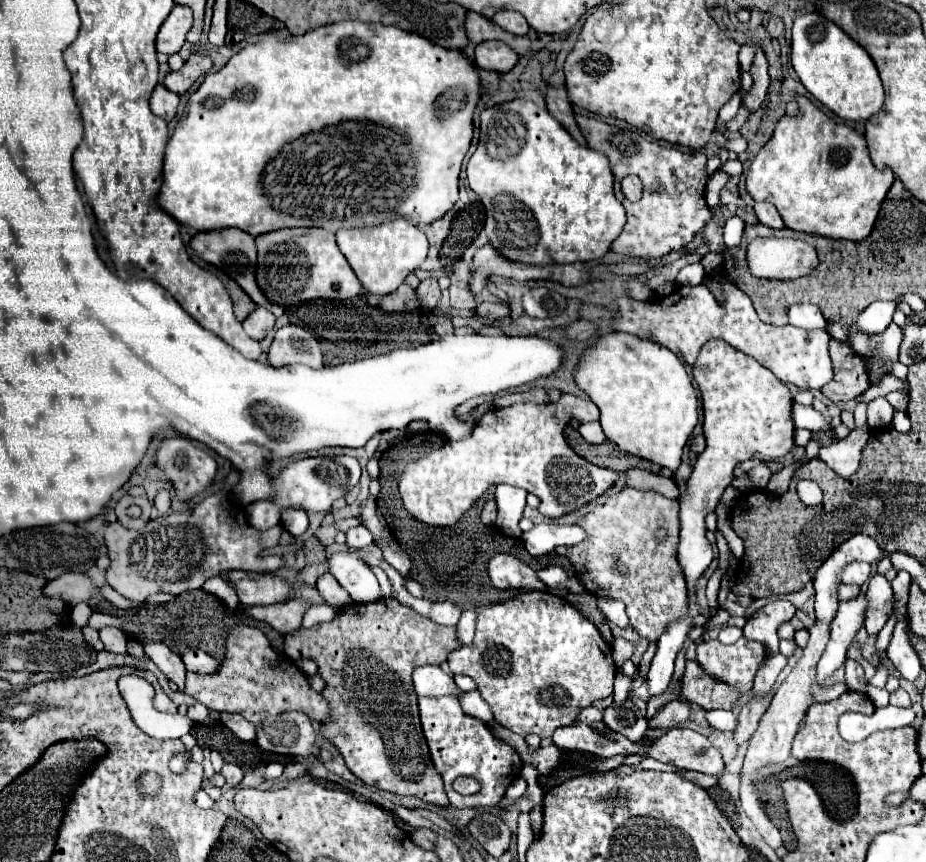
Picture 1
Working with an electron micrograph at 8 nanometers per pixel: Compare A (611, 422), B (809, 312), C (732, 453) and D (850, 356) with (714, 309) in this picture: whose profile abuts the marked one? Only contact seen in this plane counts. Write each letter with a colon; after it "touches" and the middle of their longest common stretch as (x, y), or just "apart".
A: touches (656, 343)
B: touches (803, 327)
C: touches (740, 351)
D: touches (831, 364)

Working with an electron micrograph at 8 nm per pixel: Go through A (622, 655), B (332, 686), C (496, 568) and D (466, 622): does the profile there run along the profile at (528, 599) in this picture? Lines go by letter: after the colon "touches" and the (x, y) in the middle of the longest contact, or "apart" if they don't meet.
A: touches (612, 657)
B: touches (453, 651)
C: touches (532, 590)
D: touches (475, 628)

